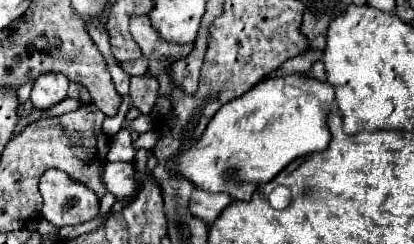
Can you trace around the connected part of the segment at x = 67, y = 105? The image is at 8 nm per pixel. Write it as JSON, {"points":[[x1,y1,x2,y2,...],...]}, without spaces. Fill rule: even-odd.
{"points":[[65,98,65,100,61,100,61,104,55,104,55,108,45,110,43,116,61,116,61,114,67,114,67,112,77,110,79,106,81,106,79,104,79,98]]}

